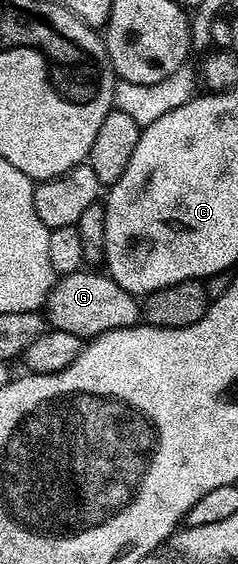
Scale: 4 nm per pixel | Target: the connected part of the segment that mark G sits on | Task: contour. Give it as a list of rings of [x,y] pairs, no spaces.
[[[84,269],[56,278],[45,304],[45,318],[54,330],[73,333],[79,339],[90,341],[107,331],[134,327],[140,322],[140,300],[134,294],[131,296],[127,287],[117,285],[110,275],[98,275],[95,271],[98,270]]]

